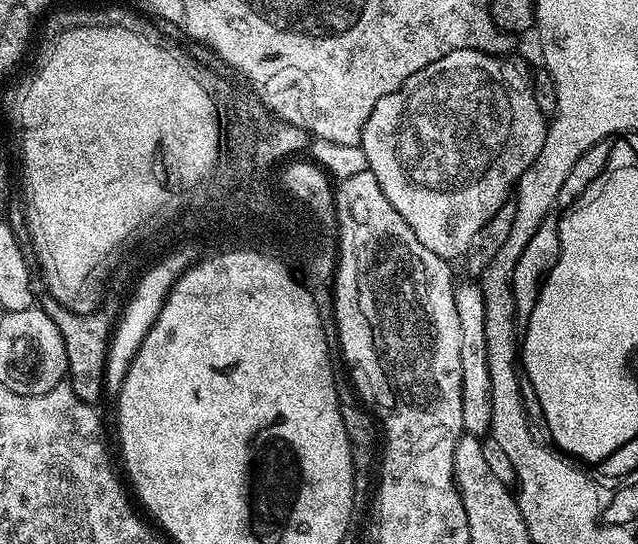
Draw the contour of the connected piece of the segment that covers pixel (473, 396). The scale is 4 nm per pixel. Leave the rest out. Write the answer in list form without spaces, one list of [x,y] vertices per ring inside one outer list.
[[[459,280],[455,286],[457,316],[461,318],[461,422],[466,435],[486,437],[493,422],[493,385],[489,379],[489,350],[485,350],[485,298],[483,289],[471,280]]]

